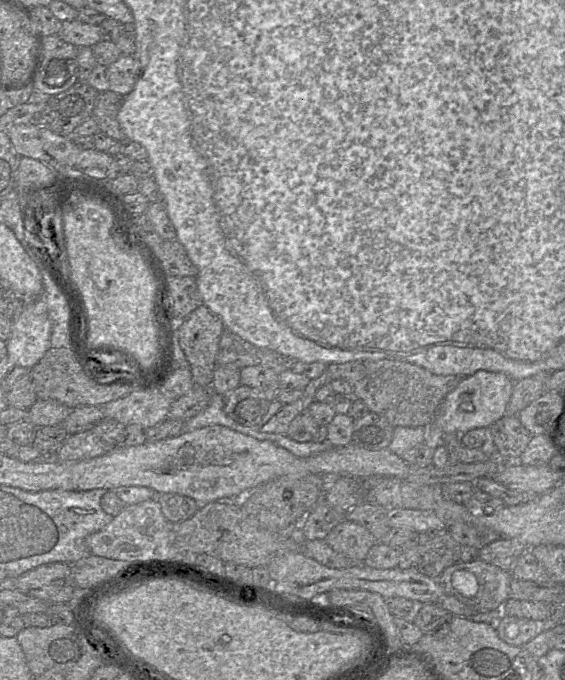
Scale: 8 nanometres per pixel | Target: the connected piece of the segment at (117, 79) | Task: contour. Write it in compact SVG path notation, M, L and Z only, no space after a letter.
M120 55L120 57L106 67L108 90L123 97L134 88L138 77L138 62L134 55Z

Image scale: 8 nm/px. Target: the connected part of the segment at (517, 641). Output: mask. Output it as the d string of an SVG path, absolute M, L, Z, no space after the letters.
M497 615L495 629L505 643L523 647L539 633L541 624L526 618Z

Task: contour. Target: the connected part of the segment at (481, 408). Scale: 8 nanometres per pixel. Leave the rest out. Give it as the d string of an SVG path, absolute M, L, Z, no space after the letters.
M480 370L462 377L459 384L450 391L434 419L434 424L446 435L461 435L475 428L488 428L506 414L514 381L502 372Z

